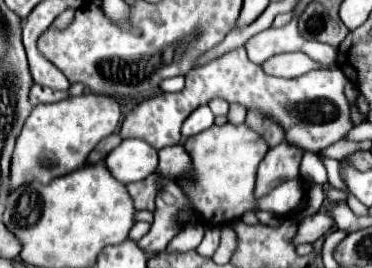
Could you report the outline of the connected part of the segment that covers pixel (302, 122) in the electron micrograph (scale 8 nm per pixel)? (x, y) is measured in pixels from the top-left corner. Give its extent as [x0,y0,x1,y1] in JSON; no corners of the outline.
[119,47,353,153]

